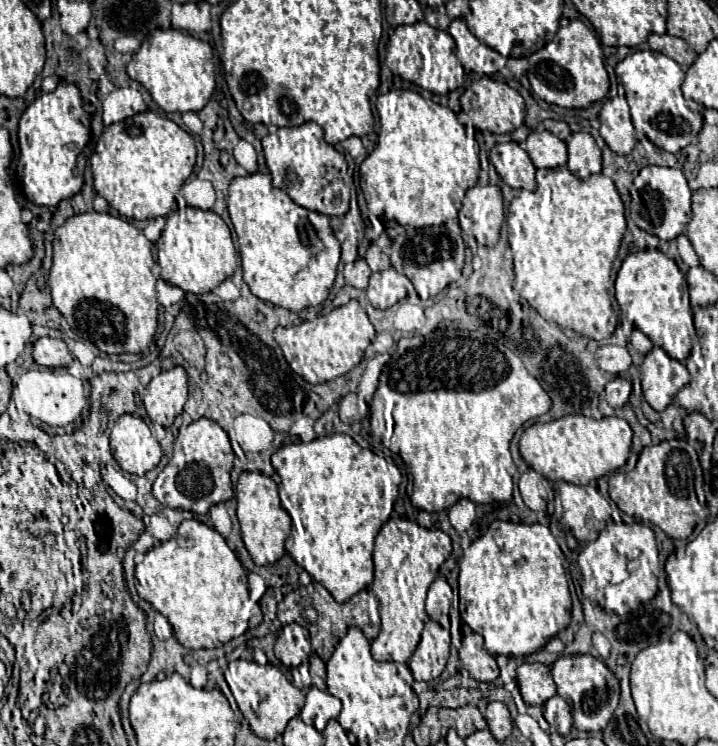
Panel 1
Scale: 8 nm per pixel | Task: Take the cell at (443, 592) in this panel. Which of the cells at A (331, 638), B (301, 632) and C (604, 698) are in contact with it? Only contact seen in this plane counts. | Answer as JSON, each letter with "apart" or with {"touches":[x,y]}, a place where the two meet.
{"A":"apart","B":"apart","C":"apart"}

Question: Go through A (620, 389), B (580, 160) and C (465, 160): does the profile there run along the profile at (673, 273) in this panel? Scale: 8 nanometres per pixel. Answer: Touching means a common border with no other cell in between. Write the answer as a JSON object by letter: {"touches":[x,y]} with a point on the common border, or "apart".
{"A":"apart","B":"apart","C":"apart"}

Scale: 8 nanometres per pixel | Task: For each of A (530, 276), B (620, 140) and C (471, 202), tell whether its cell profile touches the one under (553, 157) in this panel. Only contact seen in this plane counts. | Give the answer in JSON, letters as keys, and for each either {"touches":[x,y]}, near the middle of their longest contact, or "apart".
{"A":{"touches":[551,168]},"B":"apart","C":"apart"}

